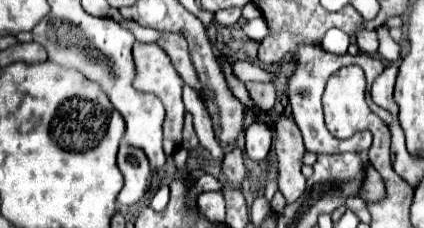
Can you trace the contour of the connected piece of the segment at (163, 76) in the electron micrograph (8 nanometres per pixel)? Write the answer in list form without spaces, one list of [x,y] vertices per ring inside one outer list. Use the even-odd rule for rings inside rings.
[[[136,41],[136,45],[134,45],[134,61],[136,61],[136,71],[138,71],[138,77],[136,77],[134,85],[138,89],[152,89],[162,99],[162,105],[166,109],[166,119],[164,119],[164,125],[162,125],[162,129],[164,129],[164,153],[172,155],[182,143],[182,125],[184,125],[182,87],[184,87],[184,81],[176,73],[176,69],[170,63],[168,55],[154,43]]]

